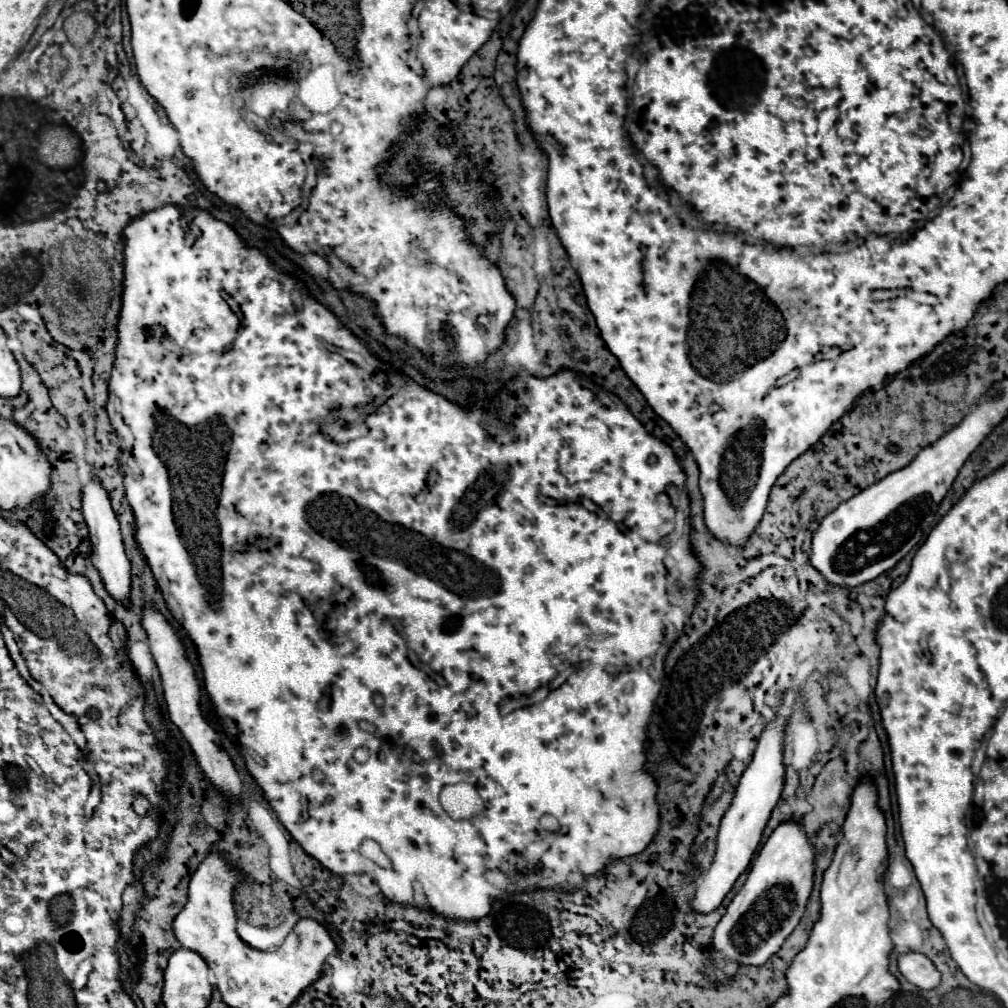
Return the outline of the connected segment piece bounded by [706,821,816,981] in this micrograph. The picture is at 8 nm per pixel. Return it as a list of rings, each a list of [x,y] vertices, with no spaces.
[[[792,821],[780,823],[762,845],[746,883],[736,893],[726,909],[726,915],[714,929],[712,951],[716,965],[706,969],[710,979],[728,981],[736,973],[738,965],[762,965],[782,947],[806,909],[814,887],[814,863],[816,851],[812,851],[812,845],[804,835],[804,827]]]

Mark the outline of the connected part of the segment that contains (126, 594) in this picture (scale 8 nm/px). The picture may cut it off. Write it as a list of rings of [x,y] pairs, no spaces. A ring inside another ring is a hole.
[[[92,479],[86,487],[84,487],[84,495],[82,495],[82,509],[84,509],[84,519],[90,531],[90,539],[92,539],[92,551],[90,551],[90,561],[92,565],[98,569],[106,591],[116,599],[116,603],[120,603],[122,607],[130,607],[130,591],[132,591],[132,581],[130,581],[130,561],[124,553],[124,545],[122,545],[122,535],[120,535],[120,525],[118,519],[110,507],[110,499],[108,493],[100,487],[100,483],[96,479]]]

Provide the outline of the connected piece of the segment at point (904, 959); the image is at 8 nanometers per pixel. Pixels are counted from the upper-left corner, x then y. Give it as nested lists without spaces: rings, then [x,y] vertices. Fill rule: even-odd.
[[[906,953],[898,959],[900,973],[920,989],[936,989],[940,985],[940,971],[936,965],[922,953]]]

